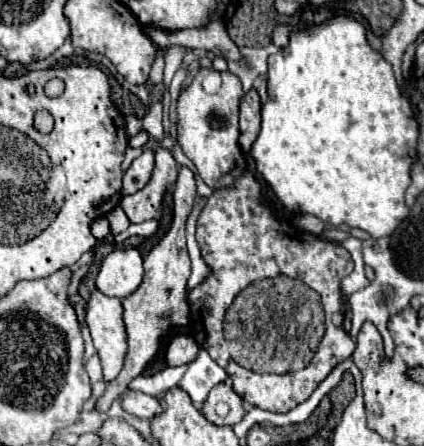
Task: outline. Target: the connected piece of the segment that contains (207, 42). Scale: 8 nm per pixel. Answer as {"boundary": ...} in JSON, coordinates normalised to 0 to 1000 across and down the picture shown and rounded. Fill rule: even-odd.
{"boundary":[[[512,43],[498,47],[488,61],[474,61],[474,65],[394,74],[394,70],[380,70],[366,61],[347,61],[347,70],[351,70],[356,92],[375,105],[432,101],[446,110],[488,110],[507,123],[526,123],[531,132],[564,132],[564,105],[545,92],[531,56]]]}

